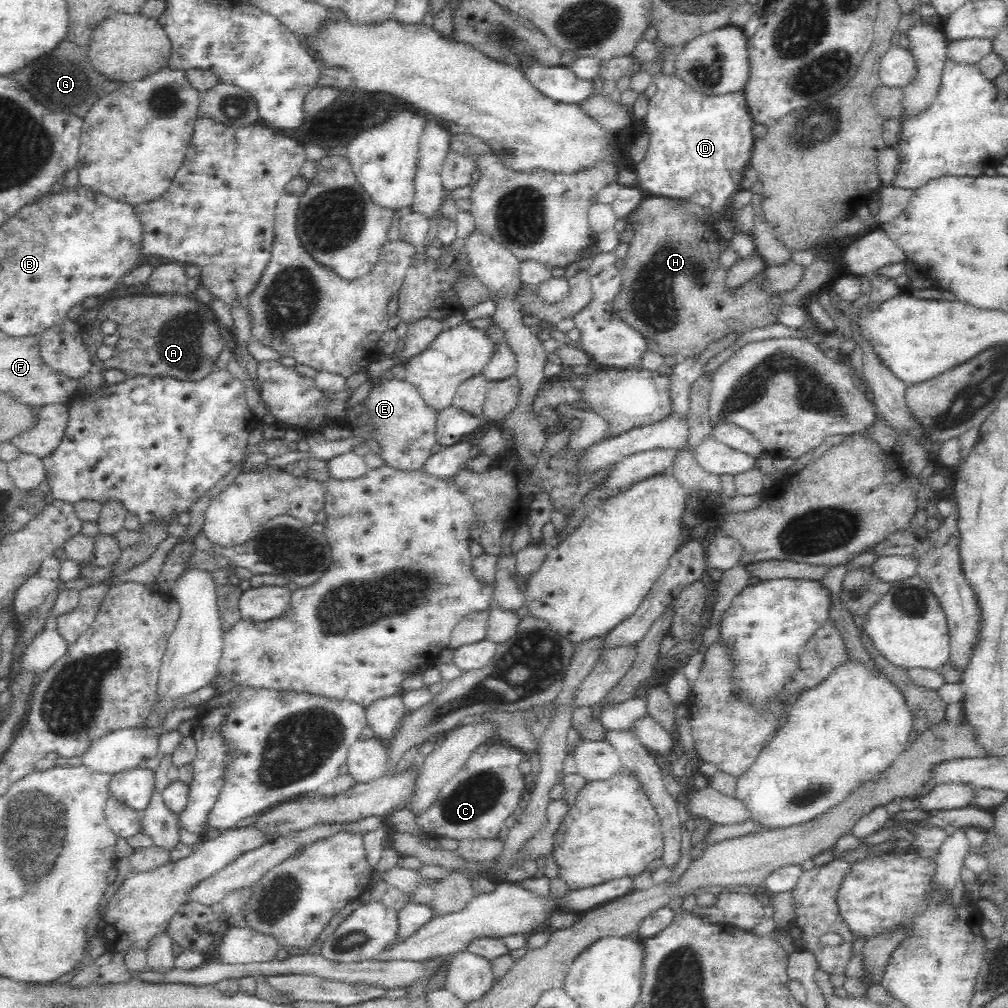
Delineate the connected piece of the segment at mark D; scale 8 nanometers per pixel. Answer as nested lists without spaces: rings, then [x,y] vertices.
[[[654,74],[655,94],[649,98],[645,120],[646,133],[650,135],[644,160],[634,165],[634,172],[643,188],[651,195],[668,197],[670,200],[688,200],[698,190],[708,190],[713,202],[706,210],[719,221],[726,212],[726,206],[740,187],[732,179],[732,172],[742,174],[749,164],[755,136],[752,132],[752,118],[749,116],[743,91],[722,95],[704,95],[692,90],[678,77]]]

